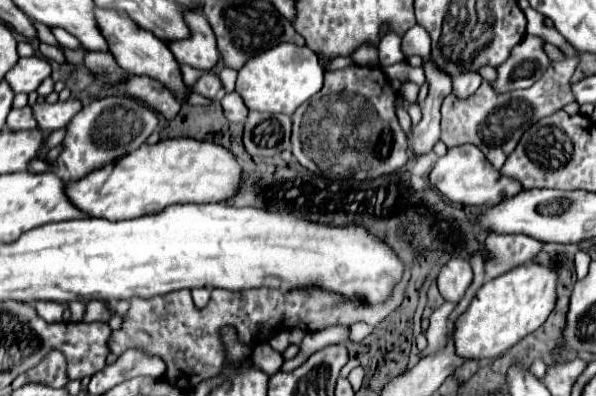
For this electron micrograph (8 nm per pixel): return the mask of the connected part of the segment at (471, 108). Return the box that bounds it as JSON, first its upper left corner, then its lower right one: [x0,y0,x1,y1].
[440,51,580,169]

